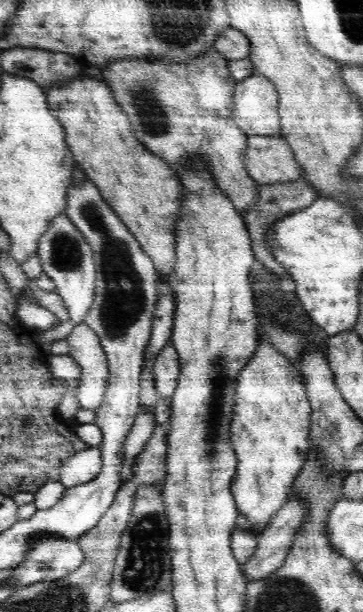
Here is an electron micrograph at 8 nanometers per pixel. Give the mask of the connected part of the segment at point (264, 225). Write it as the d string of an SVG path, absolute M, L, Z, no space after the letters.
M304 180L285 181L285 183L275 183L275 185L263 185L259 187L258 200L248 210L244 211L244 222L250 233L255 260L265 269L271 271L273 274L279 274L279 276L289 276L288 271L271 254L271 239L268 237L268 229L270 225L273 225L285 214L311 205L317 197L319 195Z

